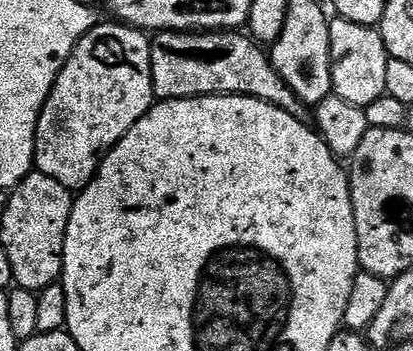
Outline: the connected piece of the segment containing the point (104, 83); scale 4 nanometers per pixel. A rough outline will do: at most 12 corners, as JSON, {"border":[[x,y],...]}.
{"border":[[152,38],[80,39],[51,92],[75,165],[98,166],[156,104]]}

